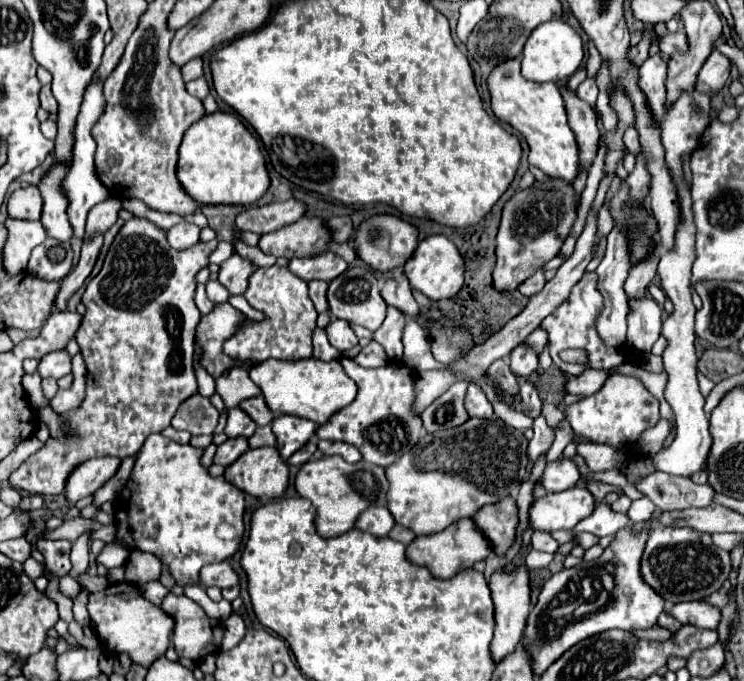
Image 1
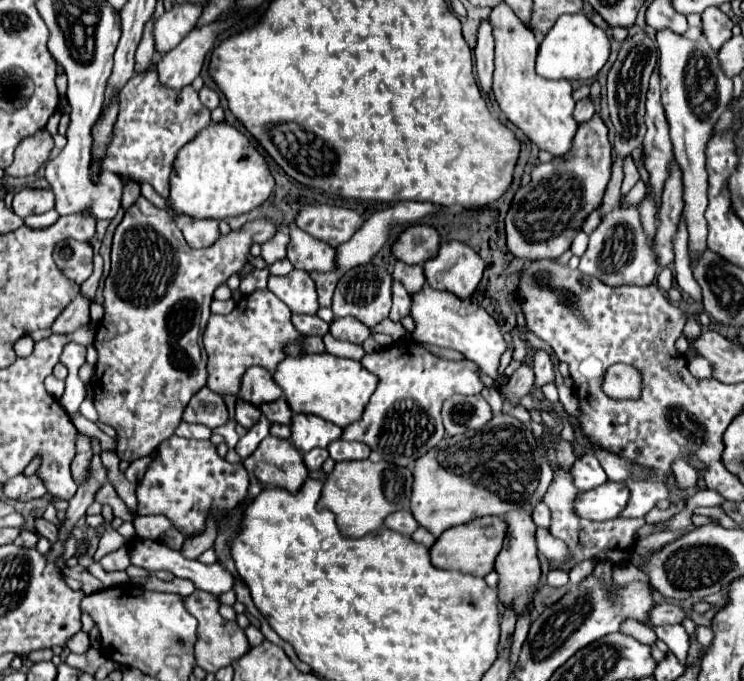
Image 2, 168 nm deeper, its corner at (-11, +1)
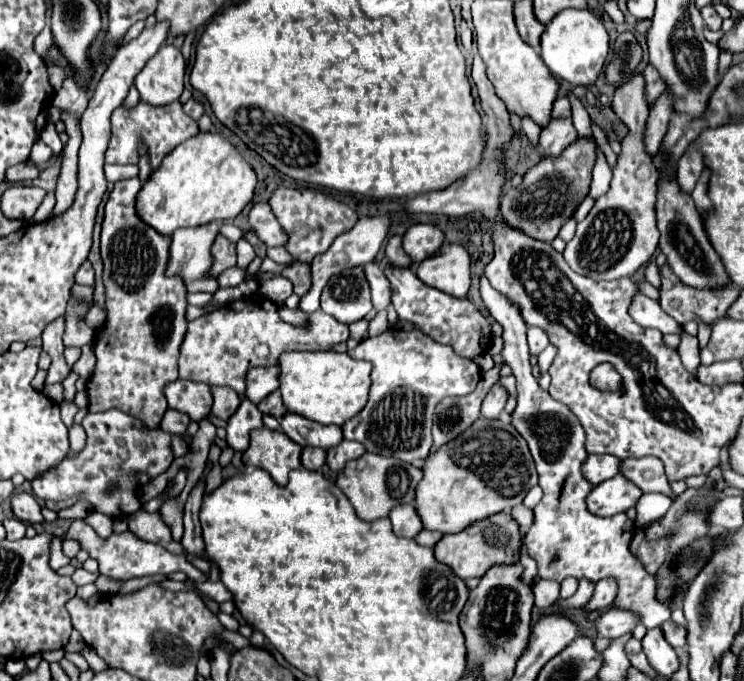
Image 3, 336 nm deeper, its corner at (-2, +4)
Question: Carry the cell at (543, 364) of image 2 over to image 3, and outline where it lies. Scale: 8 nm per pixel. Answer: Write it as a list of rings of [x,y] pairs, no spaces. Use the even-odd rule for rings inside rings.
[[[530,326],[528,328],[528,344],[530,344],[530,352],[536,356],[550,344],[550,340],[548,340],[548,334],[542,328]]]

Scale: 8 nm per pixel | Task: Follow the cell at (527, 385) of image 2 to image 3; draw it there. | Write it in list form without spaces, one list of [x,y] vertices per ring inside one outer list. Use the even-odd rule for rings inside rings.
[[[494,386],[482,402],[480,416],[486,420],[496,420],[500,416],[500,412],[504,410],[504,404],[506,404],[506,390],[502,386]]]

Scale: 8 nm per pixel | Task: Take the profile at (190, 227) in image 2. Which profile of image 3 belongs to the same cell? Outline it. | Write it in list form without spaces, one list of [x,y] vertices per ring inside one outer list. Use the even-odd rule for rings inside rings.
[[[206,224],[202,228],[180,228],[172,236],[166,276],[180,276],[186,282],[210,278],[210,248],[216,234],[218,224]]]

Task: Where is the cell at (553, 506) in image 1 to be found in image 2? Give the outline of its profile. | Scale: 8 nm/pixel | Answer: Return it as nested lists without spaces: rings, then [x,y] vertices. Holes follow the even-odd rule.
[[[603,483],[591,491],[581,491],[575,499],[575,515],[591,521],[615,519],[627,505],[629,489],[625,483]]]

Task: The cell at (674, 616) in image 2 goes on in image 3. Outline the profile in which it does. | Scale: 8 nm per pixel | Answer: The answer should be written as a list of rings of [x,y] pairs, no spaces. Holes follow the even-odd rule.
[[[606,610],[594,620],[596,634],[604,638],[624,636],[626,632],[632,632],[636,624],[638,622],[634,620],[634,616],[630,616],[628,612],[618,612],[618,610]]]

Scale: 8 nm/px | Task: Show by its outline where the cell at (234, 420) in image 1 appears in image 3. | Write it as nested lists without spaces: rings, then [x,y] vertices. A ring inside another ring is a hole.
[[[212,386],[212,414],[216,418],[228,420],[230,412],[234,412],[234,408],[238,408],[240,398],[236,396],[236,392],[232,388],[222,388],[222,386]]]

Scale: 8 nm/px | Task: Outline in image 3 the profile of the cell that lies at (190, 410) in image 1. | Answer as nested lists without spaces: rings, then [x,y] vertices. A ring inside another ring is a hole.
[[[178,378],[164,386],[164,396],[168,400],[168,408],[178,408],[196,422],[200,422],[206,414],[210,414],[212,396],[210,396],[210,386],[204,382]]]

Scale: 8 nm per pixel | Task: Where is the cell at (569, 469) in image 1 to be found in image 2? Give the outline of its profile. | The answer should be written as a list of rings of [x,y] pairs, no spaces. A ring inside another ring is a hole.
[[[583,455],[581,459],[577,459],[571,467],[571,477],[573,477],[573,485],[579,491],[595,489],[597,485],[607,481],[603,467],[599,465],[599,461],[593,455]]]

